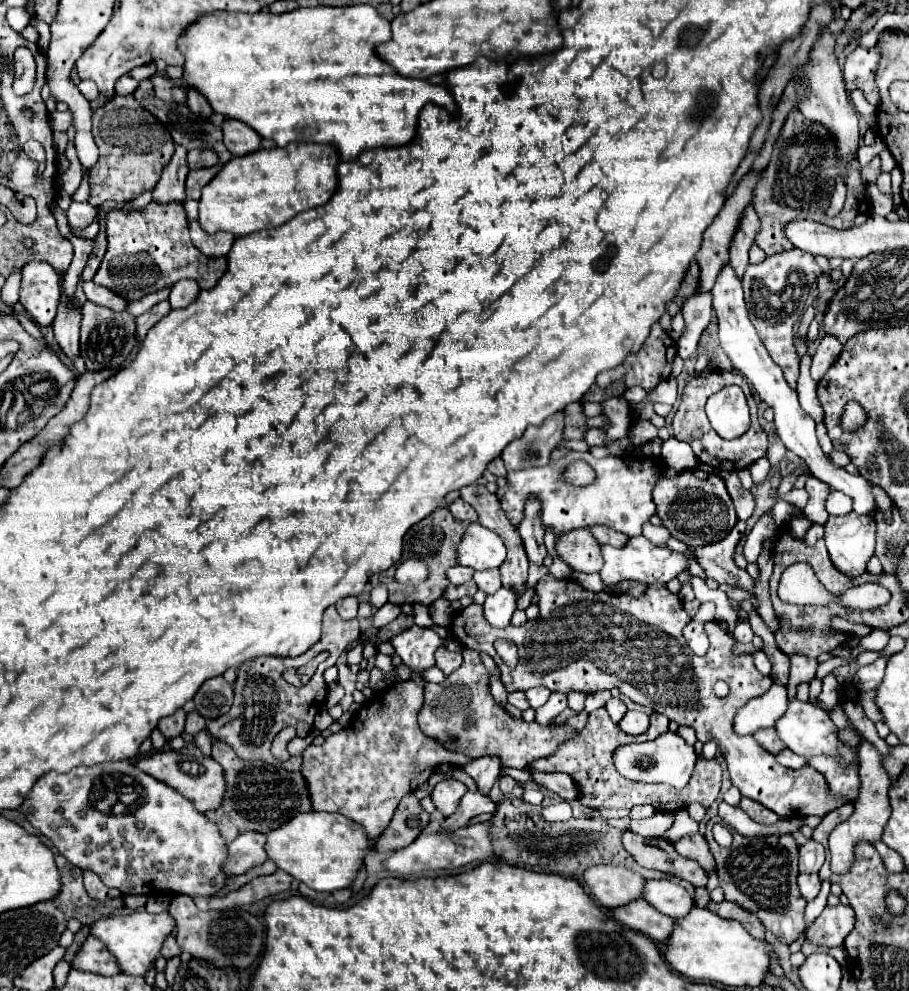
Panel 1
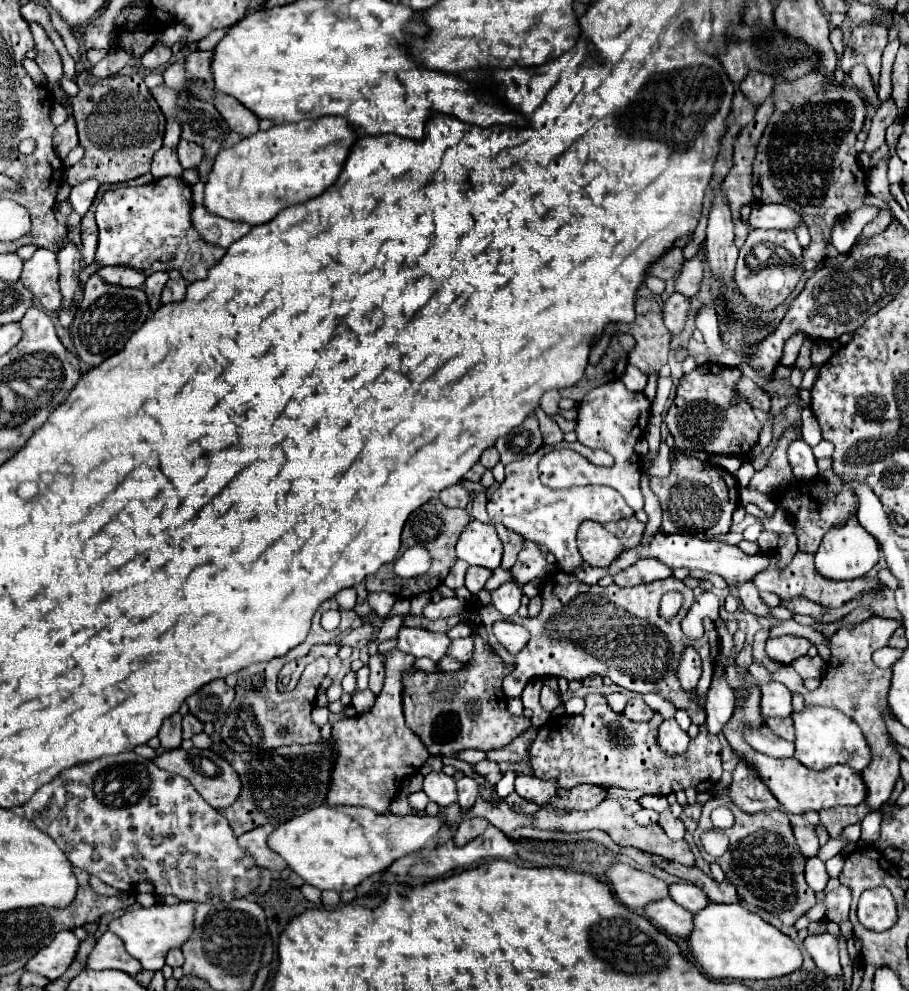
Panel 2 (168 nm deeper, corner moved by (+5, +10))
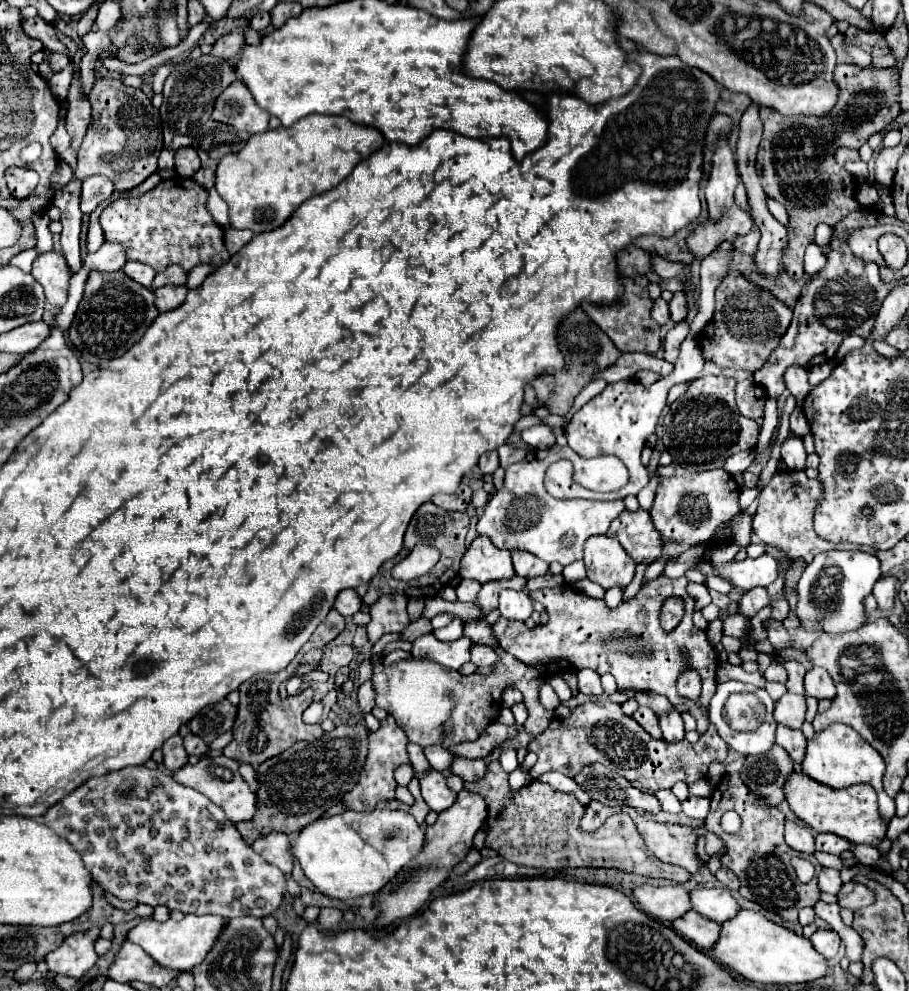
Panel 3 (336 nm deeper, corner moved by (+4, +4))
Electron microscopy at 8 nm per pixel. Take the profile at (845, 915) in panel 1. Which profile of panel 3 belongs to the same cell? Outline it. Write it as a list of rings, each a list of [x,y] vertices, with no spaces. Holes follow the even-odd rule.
[[[856,882],[844,884],[838,892],[838,906],[840,908],[858,910],[862,906],[868,906],[870,902],[874,902],[874,894],[870,894],[870,890],[866,890],[866,886],[856,884]]]

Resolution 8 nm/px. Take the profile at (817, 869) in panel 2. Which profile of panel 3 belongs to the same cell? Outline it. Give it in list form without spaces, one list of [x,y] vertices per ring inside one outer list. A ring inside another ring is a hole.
[[[822,868],[822,872],[818,874],[818,888],[820,892],[828,892],[828,894],[838,894],[842,882],[840,882],[840,874],[834,868]]]

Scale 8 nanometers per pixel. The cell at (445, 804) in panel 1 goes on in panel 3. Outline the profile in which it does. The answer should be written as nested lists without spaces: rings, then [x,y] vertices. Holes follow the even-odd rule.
[[[428,770],[420,778],[422,798],[434,812],[442,812],[456,802],[456,792],[452,792],[446,784],[446,776],[436,770]]]

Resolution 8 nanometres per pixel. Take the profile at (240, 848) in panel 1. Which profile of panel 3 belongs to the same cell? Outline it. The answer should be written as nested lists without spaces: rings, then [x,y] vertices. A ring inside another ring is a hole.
[[[270,832],[258,838],[252,848],[262,854],[262,858],[274,866],[278,866],[286,876],[292,872],[292,856],[290,856],[290,838],[282,832]]]

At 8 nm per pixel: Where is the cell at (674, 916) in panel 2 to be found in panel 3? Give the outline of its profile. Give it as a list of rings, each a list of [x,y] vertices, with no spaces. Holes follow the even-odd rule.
[[[694,910],[672,920],[672,928],[678,936],[686,938],[686,942],[690,942],[702,952],[710,952],[710,946],[714,946],[714,942],[718,940],[718,922],[712,922],[696,914]]]

